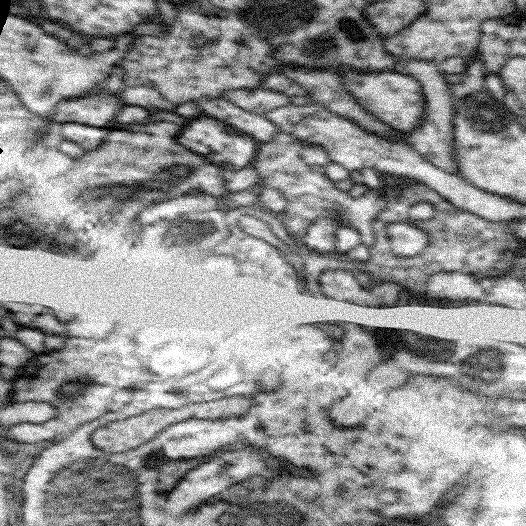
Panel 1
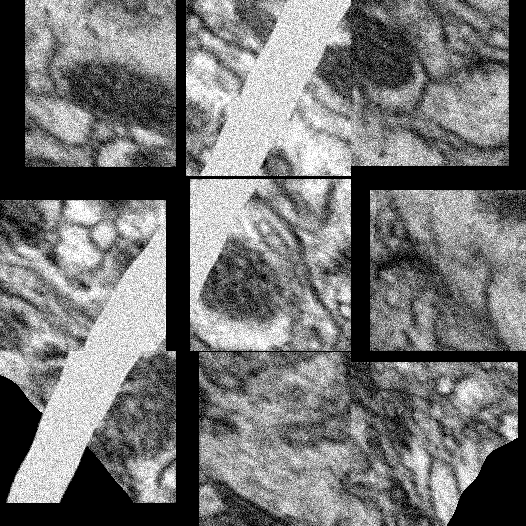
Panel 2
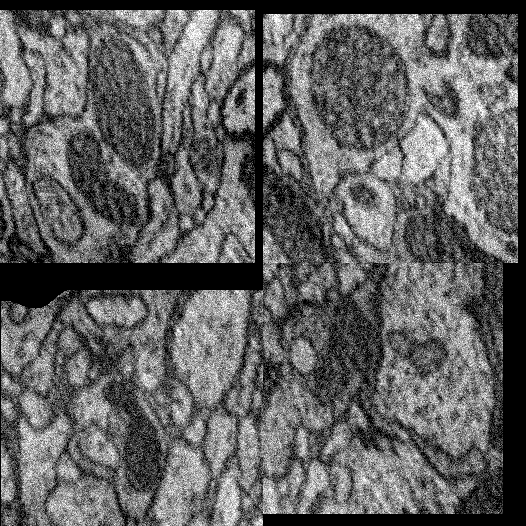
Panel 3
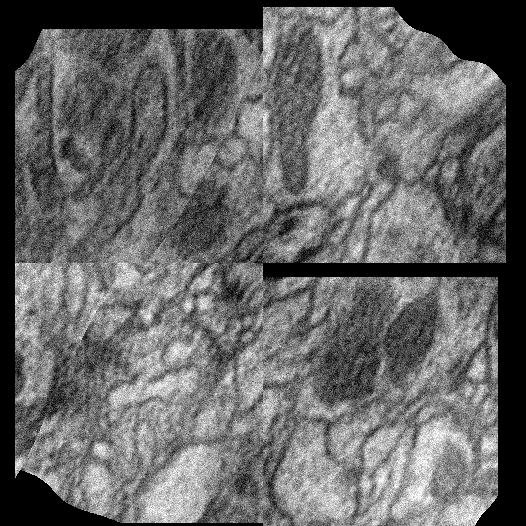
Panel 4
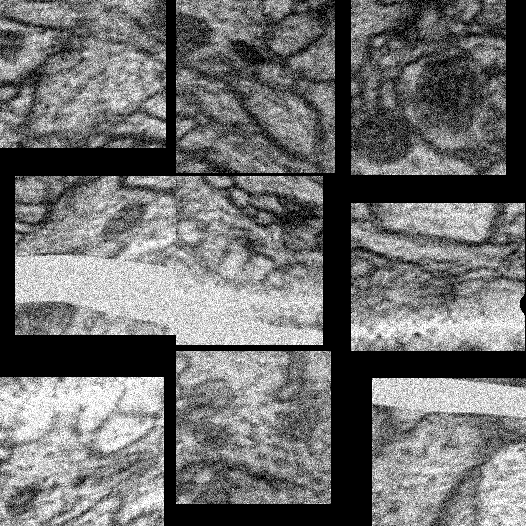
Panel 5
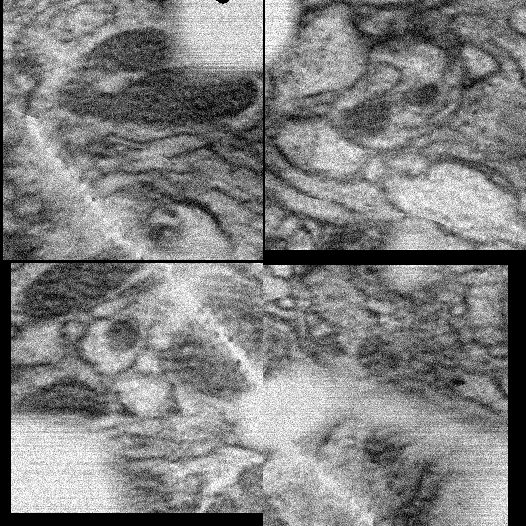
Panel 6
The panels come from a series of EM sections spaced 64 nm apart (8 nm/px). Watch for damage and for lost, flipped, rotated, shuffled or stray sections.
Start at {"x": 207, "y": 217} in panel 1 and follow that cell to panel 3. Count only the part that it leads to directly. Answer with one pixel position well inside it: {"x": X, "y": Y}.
{"x": 370, "y": 204}

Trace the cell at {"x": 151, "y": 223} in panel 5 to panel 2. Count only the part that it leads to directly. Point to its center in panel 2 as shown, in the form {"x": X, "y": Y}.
{"x": 144, "y": 137}

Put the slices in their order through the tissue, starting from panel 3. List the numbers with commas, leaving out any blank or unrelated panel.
3, 6, 2, 4, 1, 5

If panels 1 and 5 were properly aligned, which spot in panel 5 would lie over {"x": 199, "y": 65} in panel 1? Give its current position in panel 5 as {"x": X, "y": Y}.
{"x": 107, "y": 84}

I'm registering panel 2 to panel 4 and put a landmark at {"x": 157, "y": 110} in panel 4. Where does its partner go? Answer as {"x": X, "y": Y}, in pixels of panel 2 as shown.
{"x": 13, "y": 271}

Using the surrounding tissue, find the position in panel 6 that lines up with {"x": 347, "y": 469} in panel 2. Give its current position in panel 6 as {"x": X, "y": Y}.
{"x": 365, "y": 436}

